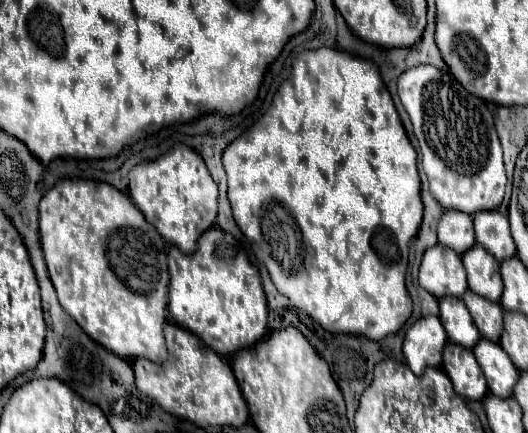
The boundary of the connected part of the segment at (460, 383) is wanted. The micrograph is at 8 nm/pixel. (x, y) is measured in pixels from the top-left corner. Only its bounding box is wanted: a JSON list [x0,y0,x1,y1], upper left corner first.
[443,341,487,401]

